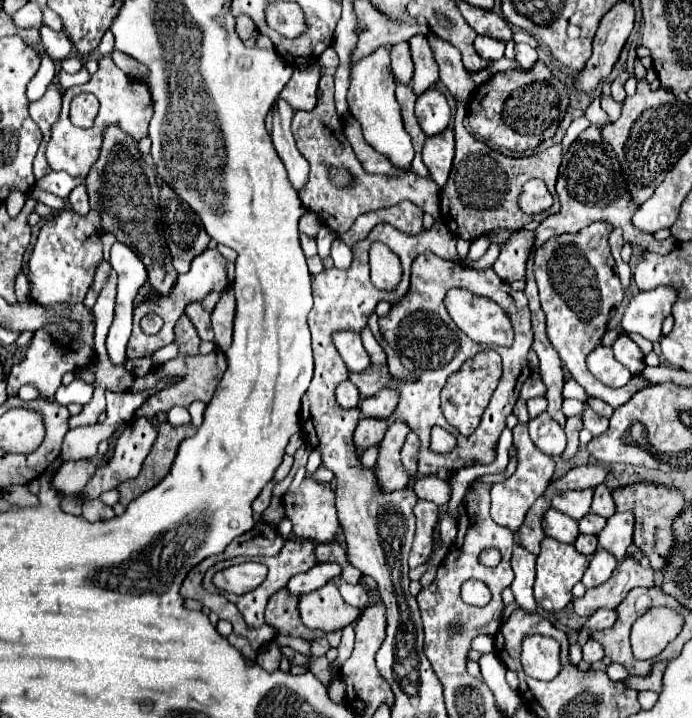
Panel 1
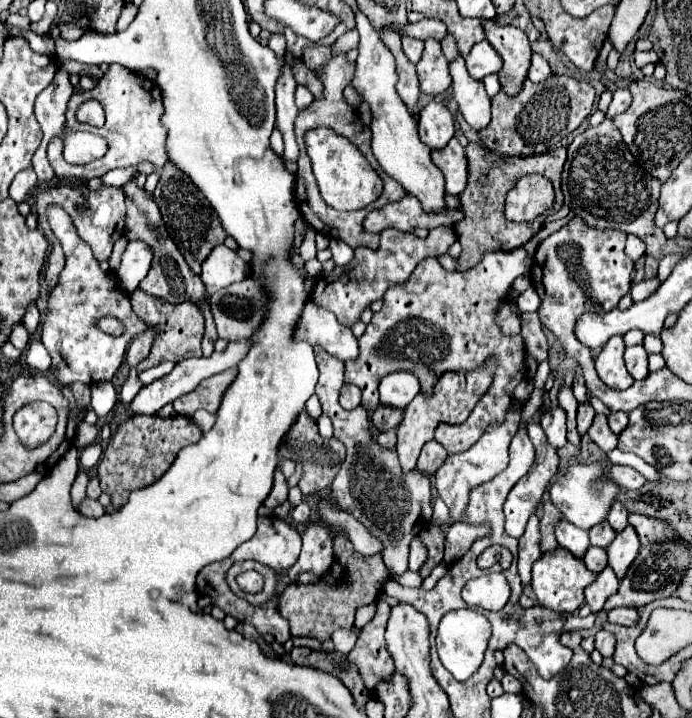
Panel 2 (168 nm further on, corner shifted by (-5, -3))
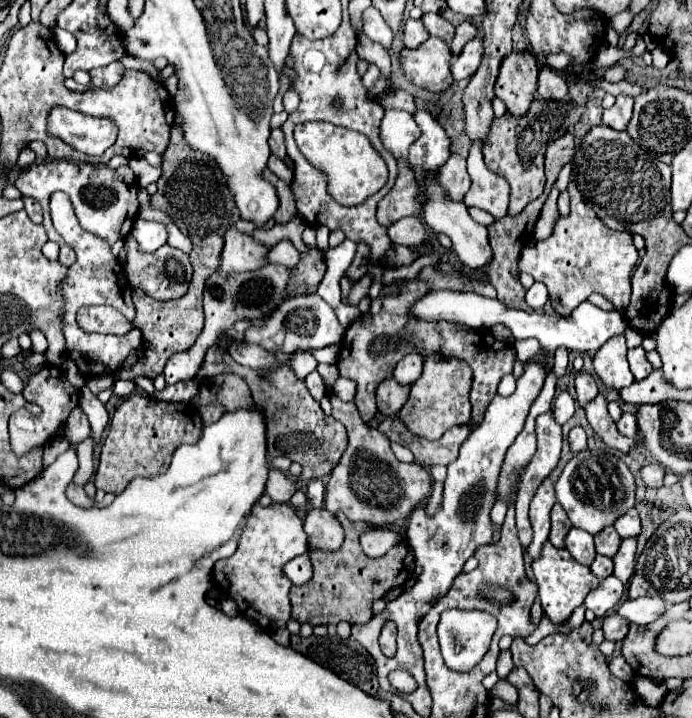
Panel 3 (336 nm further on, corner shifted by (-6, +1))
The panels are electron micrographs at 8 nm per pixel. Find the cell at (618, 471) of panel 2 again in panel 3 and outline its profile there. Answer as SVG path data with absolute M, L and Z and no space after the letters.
M648 463L640 469L640 479L644 481L646 487L662 487L662 477L664 477L664 469L658 463Z

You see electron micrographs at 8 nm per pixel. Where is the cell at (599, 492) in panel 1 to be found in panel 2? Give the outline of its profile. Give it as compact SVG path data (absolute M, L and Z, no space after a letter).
M617 501L617 503L611 507L607 521L609 521L609 525L611 525L615 531L621 531L621 529L625 529L625 527L629 525L627 517L629 517L627 507L625 507L623 503L619 503L619 501Z

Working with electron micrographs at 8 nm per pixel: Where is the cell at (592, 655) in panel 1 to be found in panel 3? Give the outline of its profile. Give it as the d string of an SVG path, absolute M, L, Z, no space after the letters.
M608 615L604 621L602 621L602 631L604 631L604 639L606 641L622 641L628 633L628 621L618 617L618 615Z

